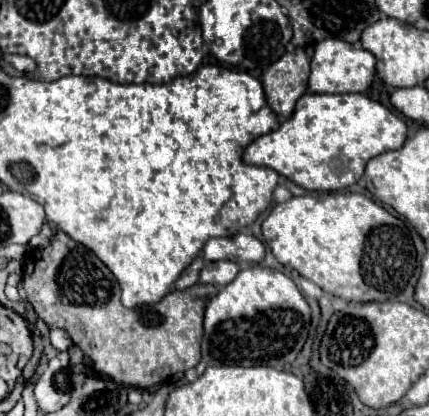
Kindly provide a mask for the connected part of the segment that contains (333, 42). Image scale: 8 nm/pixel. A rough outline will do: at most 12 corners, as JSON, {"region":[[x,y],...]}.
{"region":[[342,39],[316,45],[310,93],[364,93],[376,57]]}

